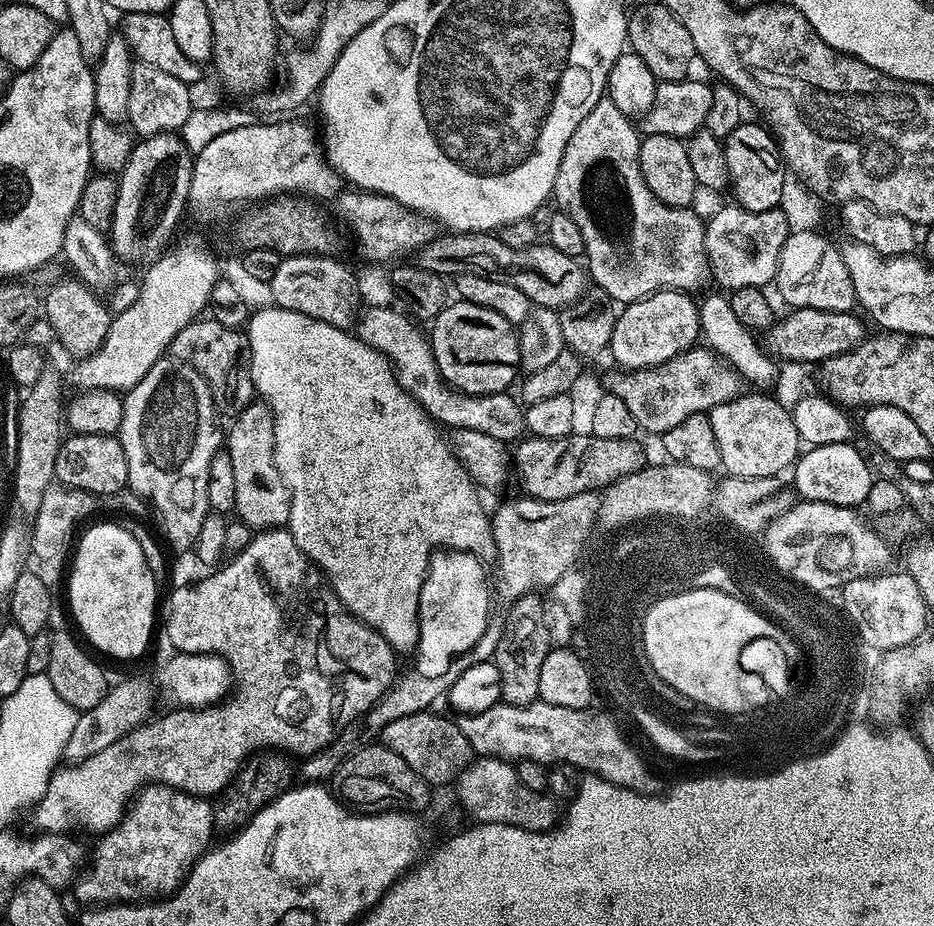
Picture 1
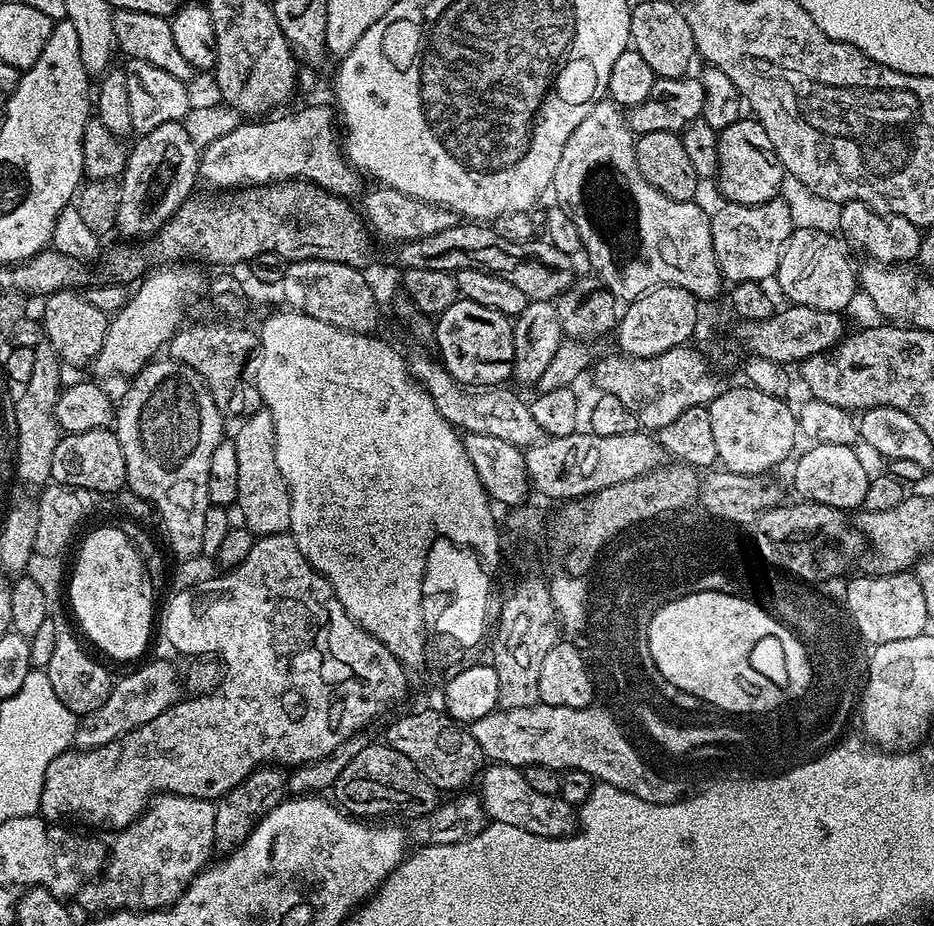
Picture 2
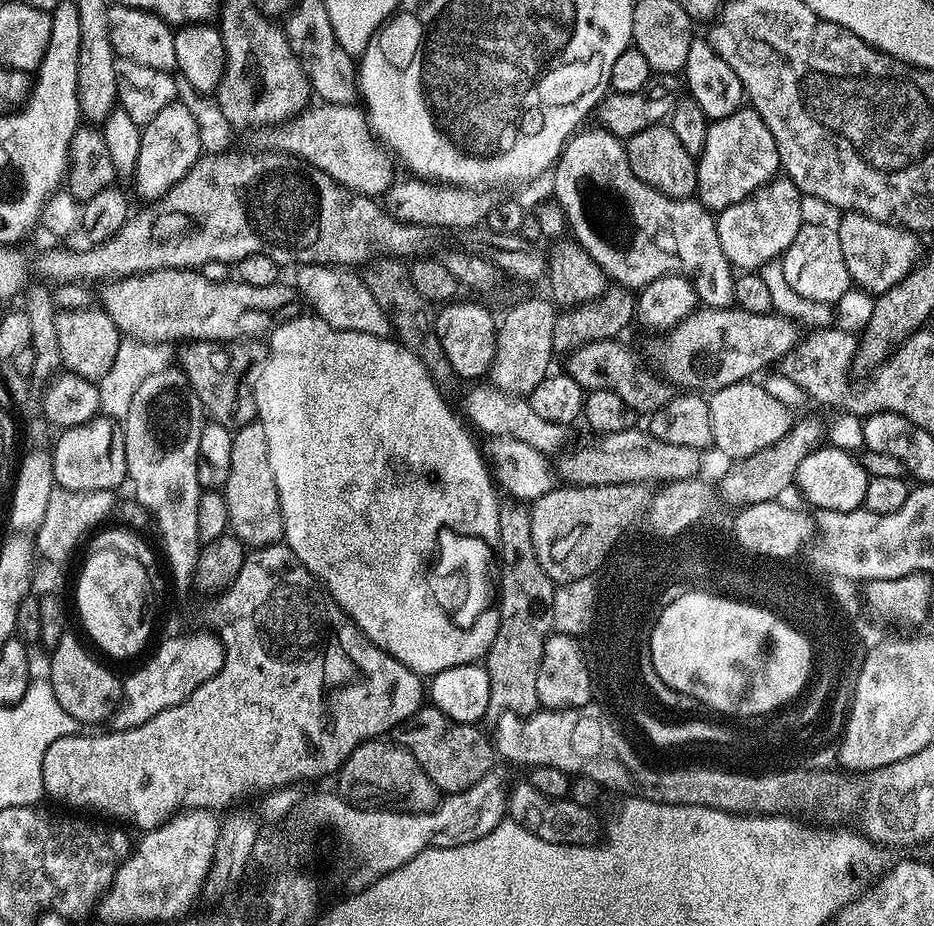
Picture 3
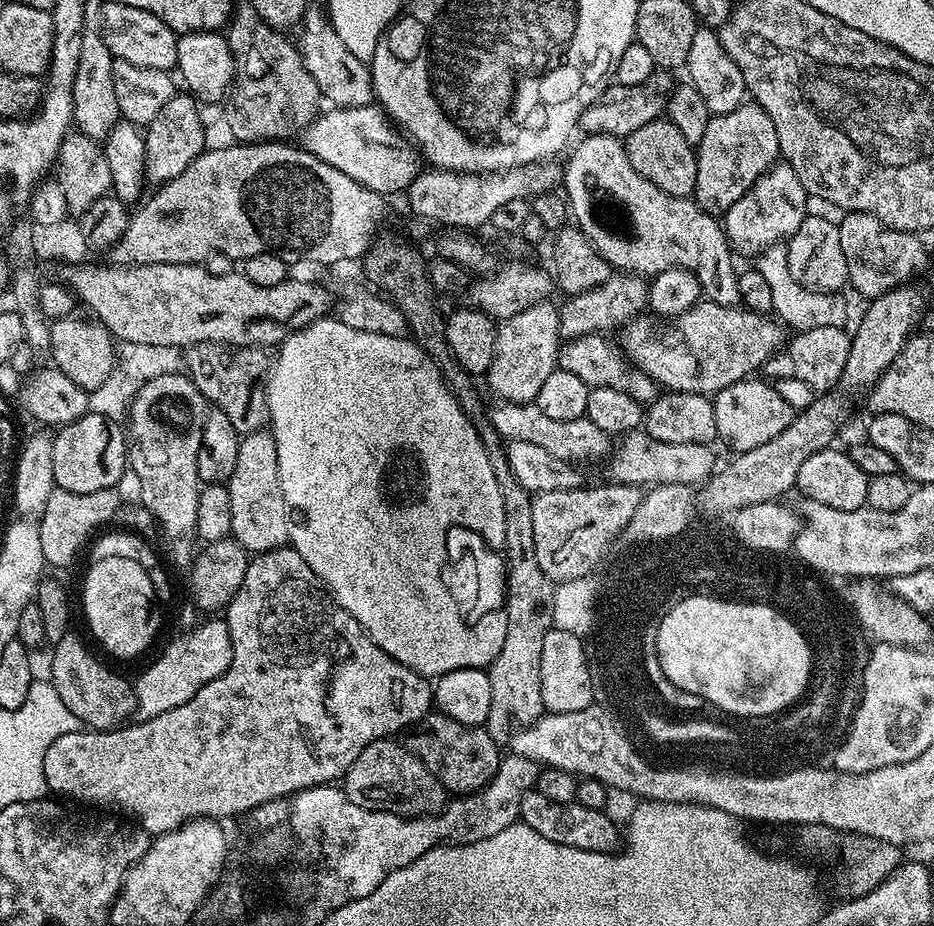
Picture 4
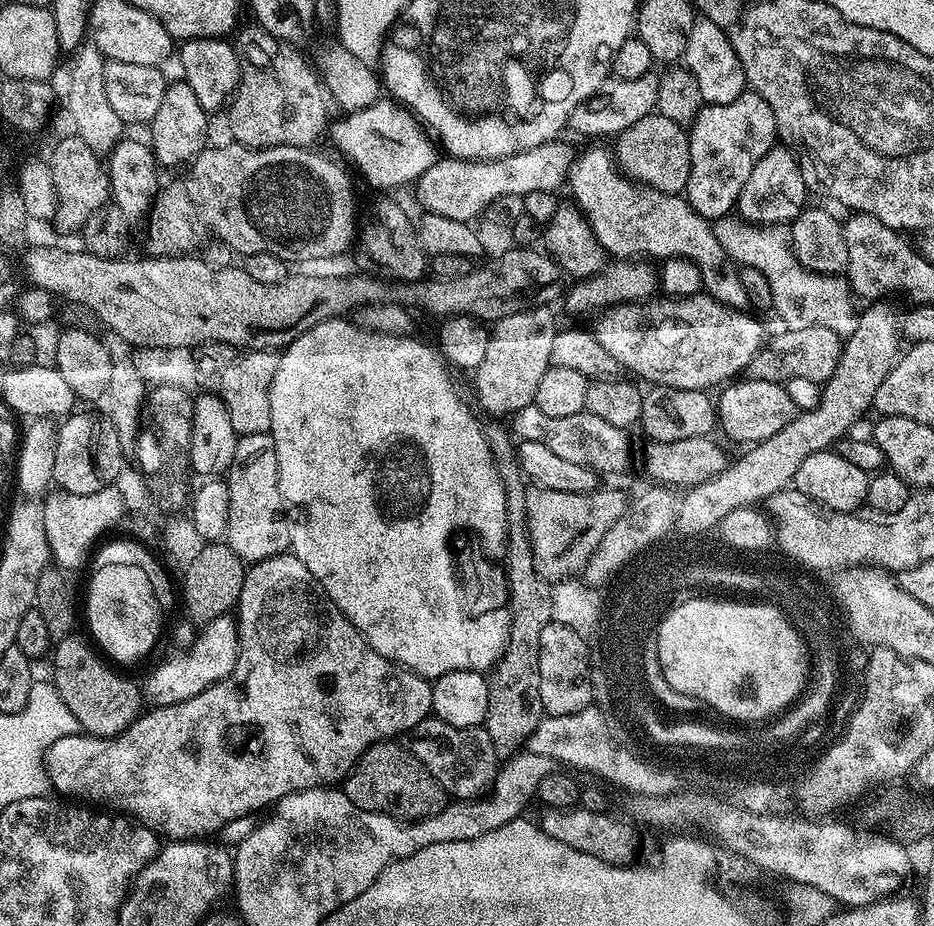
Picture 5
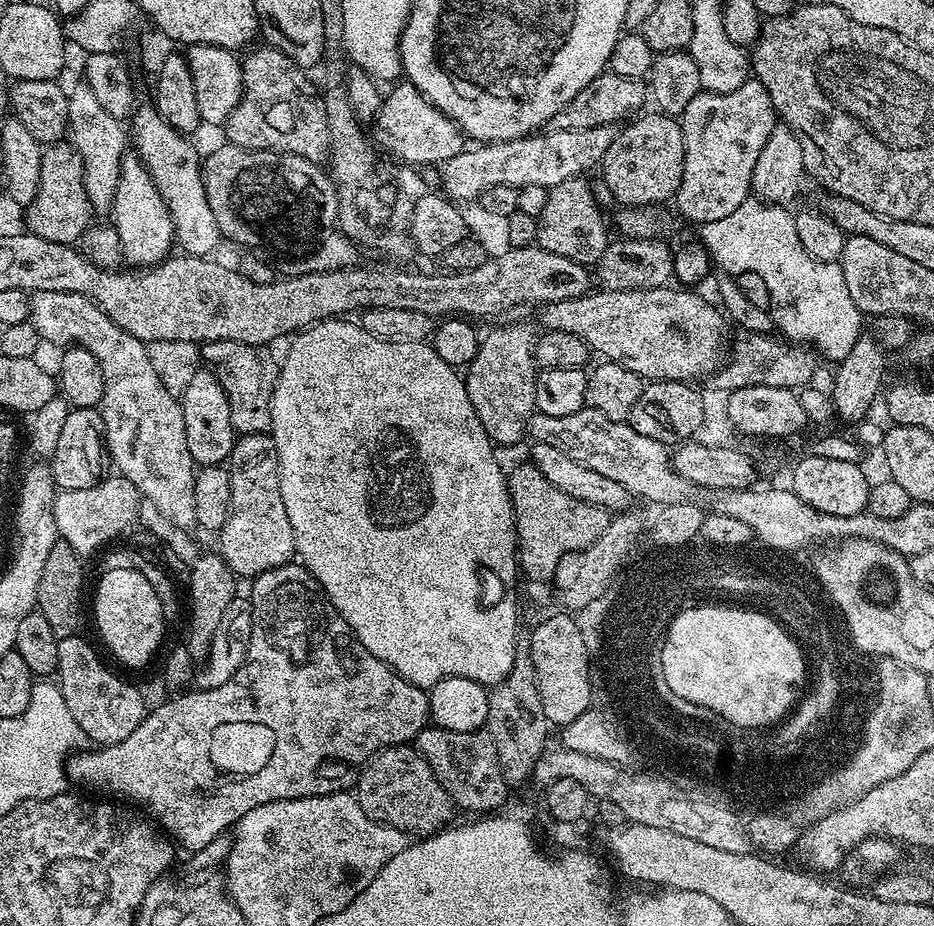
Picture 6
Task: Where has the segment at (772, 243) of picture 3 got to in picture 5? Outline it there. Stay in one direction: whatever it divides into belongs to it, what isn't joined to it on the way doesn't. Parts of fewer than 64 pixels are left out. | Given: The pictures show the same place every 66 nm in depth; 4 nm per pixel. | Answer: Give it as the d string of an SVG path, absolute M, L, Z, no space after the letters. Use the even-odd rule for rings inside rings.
M782 144L773 145L750 172L750 178L742 188L737 200L737 213L746 221L756 225L791 223L807 205L808 191L799 159L796 154Z

